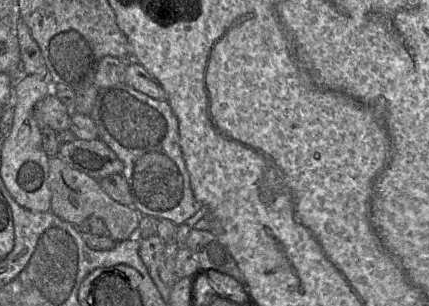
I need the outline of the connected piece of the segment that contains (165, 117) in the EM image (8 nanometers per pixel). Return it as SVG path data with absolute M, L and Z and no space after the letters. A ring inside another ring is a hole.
M117 84L98 90L89 116L96 125L99 139L122 161L122 176L129 186L132 207L141 216L167 219L180 225L199 210L180 147L178 120L168 101L154 99L126 84Z

